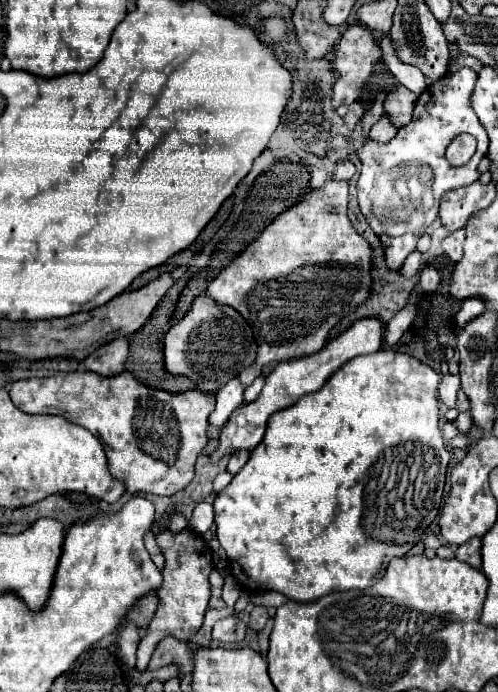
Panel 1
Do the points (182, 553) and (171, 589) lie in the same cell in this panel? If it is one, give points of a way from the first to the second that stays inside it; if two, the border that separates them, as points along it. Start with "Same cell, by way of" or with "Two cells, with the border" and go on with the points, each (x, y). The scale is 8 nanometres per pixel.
Same cell, by way of (181, 588)

